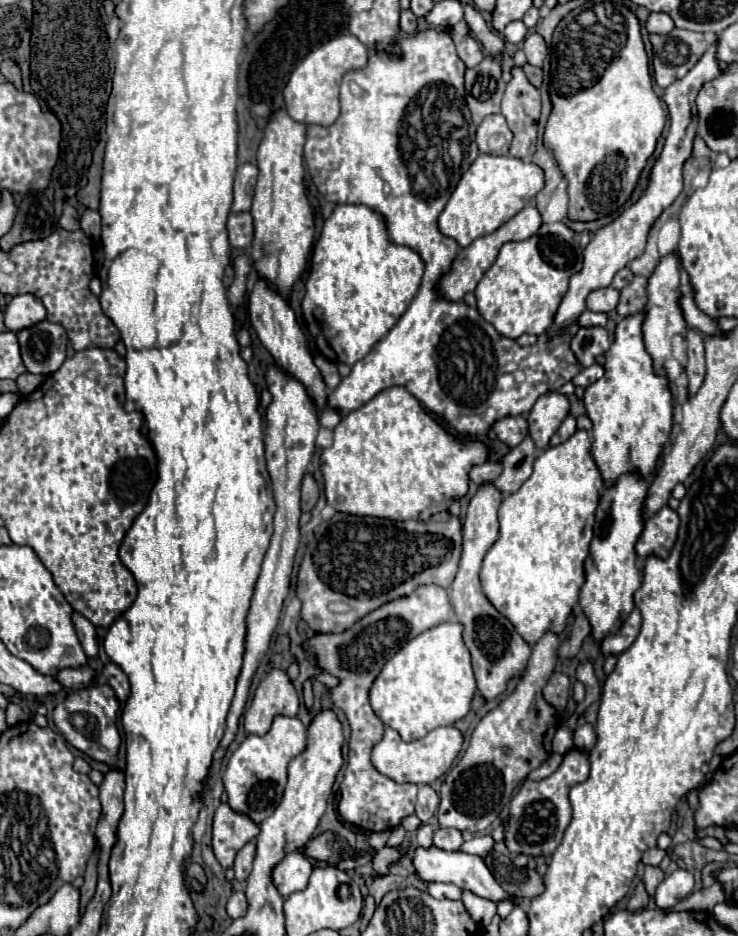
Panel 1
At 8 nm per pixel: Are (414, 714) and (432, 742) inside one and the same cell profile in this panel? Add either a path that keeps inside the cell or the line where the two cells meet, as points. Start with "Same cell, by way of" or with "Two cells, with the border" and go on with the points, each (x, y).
Two cells, with the border (385, 727), (393, 728), (402, 737), (402, 740), (413, 742), (423, 738), (428, 732), (440, 726), (454, 725)

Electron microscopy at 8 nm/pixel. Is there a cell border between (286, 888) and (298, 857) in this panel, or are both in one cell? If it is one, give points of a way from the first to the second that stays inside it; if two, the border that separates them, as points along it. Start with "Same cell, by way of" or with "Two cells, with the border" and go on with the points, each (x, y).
Same cell, by way of (288, 873)

